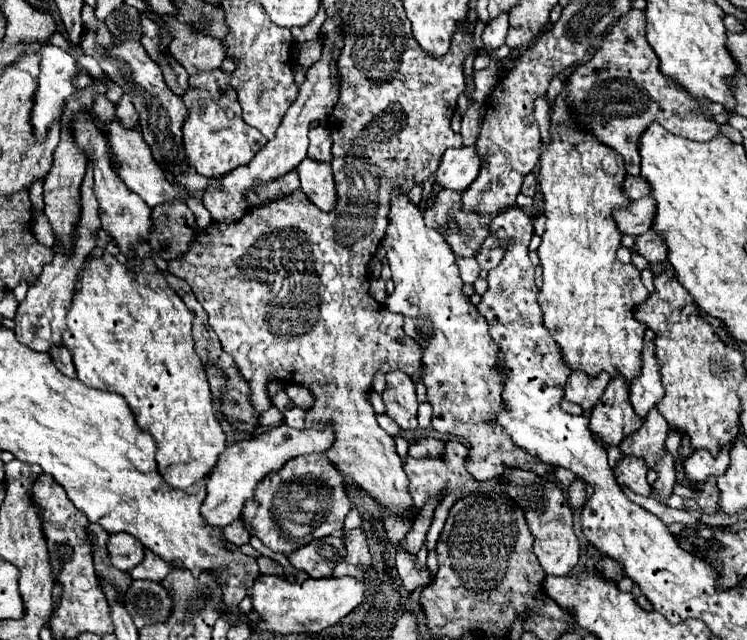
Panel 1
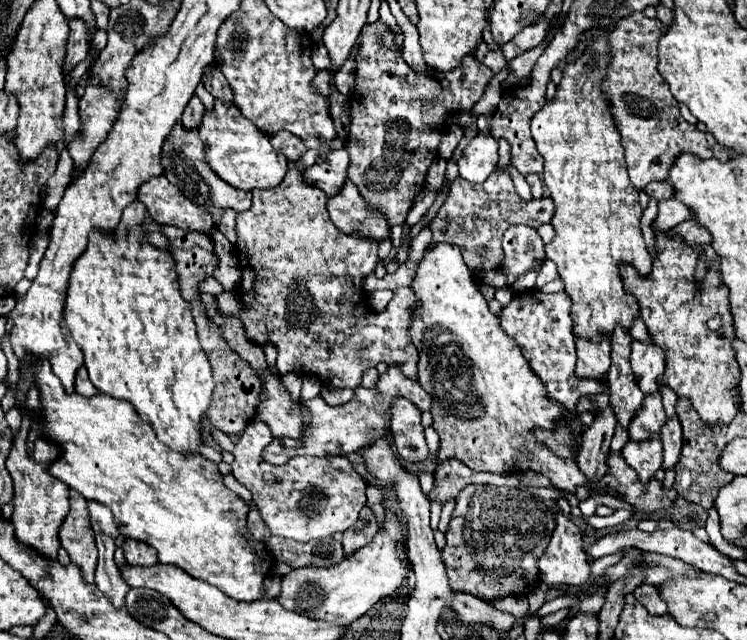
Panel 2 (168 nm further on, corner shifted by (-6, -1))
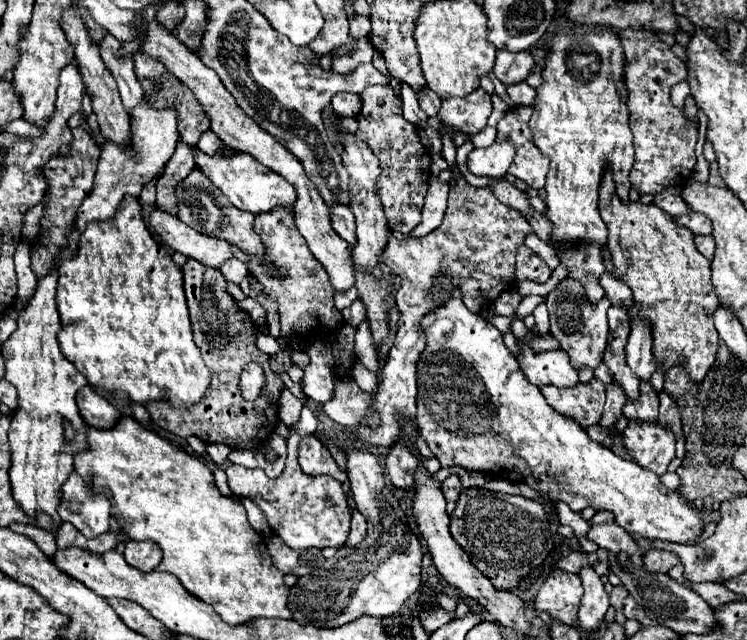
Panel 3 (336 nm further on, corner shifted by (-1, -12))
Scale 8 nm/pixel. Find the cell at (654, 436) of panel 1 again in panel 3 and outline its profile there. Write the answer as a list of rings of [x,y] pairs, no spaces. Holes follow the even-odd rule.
[[[641,384],[641,396],[633,404],[625,404],[623,416],[627,420],[635,422],[657,422],[657,408],[659,408],[659,398],[657,392],[651,388],[651,384]]]

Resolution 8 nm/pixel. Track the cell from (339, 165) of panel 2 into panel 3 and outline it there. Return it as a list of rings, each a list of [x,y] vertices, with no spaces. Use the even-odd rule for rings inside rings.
[[[331,204],[329,214],[331,214],[331,222],[333,222],[335,232],[353,246],[357,240],[355,238],[355,216],[353,216],[353,212],[345,204]]]

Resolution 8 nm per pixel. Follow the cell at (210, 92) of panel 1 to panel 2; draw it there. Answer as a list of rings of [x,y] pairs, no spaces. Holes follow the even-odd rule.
[[[216,101],[214,111],[204,115],[198,137],[206,145],[206,163],[210,165],[210,169],[236,189],[272,189],[282,183],[288,171],[286,159],[278,157],[278,151],[272,147],[270,139],[266,135],[262,137],[262,133],[258,133],[258,129],[254,129],[254,125],[250,125],[250,121],[242,117],[242,113],[238,113],[238,107],[230,103]]]

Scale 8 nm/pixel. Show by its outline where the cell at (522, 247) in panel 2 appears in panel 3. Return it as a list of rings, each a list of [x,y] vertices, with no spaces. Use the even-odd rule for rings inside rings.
[[[527,246],[517,250],[517,264],[515,264],[515,280],[533,280],[533,282],[547,282],[551,272],[547,264]]]

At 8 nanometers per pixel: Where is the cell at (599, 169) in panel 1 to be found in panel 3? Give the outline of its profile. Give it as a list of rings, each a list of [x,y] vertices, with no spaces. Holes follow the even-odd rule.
[[[581,28],[557,30],[543,70],[543,86],[537,88],[535,114],[529,120],[529,128],[535,146],[551,160],[545,184],[545,216],[551,222],[551,244],[559,262],[567,266],[567,276],[581,282],[591,304],[605,298],[599,278],[607,272],[603,260],[607,228],[599,216],[599,186],[607,170],[613,172],[621,202],[629,202],[633,136],[627,124],[625,96],[623,52],[617,34]]]

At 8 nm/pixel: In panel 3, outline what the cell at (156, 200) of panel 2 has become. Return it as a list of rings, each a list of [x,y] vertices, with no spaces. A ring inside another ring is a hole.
[[[155,206],[155,210],[151,212],[149,224],[169,250],[181,252],[187,258],[195,258],[205,266],[219,268],[227,258],[231,258],[231,250],[225,240],[199,234],[197,230],[181,222],[175,214],[165,212],[159,206]]]

